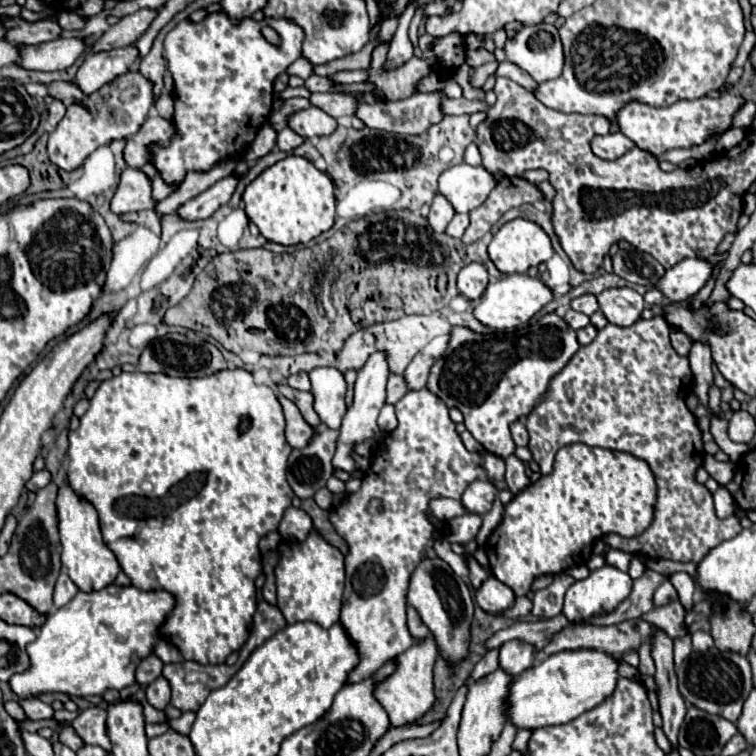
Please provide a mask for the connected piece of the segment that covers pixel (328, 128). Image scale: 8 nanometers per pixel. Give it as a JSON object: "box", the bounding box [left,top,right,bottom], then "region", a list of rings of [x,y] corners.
{"box":[287,107,337,139],"region":[[[309,107],[309,109],[295,111],[287,119],[287,125],[289,125],[289,129],[293,129],[303,139],[305,137],[331,135],[337,129],[337,121],[333,117],[329,117],[325,111],[317,109],[317,107]]]}

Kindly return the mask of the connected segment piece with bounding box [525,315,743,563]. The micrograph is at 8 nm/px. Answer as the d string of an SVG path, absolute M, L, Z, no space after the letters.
M653 317L649 321L641 319L631 327L617 327L607 325L603 327L597 337L581 347L571 361L551 379L541 403L527 415L525 427L529 431L529 451L541 473L547 475L553 469L555 453L569 445L569 443L585 443L613 451L627 451L639 459L645 459L655 475L657 481L657 505L655 505L655 519L651 527L641 533L639 537L625 539L617 535L607 535L603 541L627 553L643 555L649 559L671 559L671 561L693 561L699 563L703 555L737 535L743 527L735 515L727 519L719 519L713 507L713 495L701 483L697 483L695 473L703 465L703 437L701 429L697 427L695 415L685 405L685 395L691 387L693 375L687 357L679 357L669 341L669 325L663 317Z

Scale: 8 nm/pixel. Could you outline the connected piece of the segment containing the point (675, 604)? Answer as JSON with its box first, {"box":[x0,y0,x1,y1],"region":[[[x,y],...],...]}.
{"box":[641,601,689,639],"region":[[[671,601],[669,605],[663,605],[663,607],[654,607],[651,613],[642,615],[641,619],[655,623],[671,639],[683,637],[689,631],[687,625],[685,625],[685,609],[679,601]]]}

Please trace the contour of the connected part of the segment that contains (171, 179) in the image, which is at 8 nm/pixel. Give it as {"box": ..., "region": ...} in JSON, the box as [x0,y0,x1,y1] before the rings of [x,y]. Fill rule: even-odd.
{"box":[149,13,303,185],"region":[[[225,13],[207,15],[201,23],[189,23],[187,19],[177,23],[173,31],[165,37],[165,59],[169,61],[169,71],[175,79],[175,113],[173,125],[175,135],[169,145],[149,145],[149,161],[161,173],[167,185],[181,185],[187,171],[205,173],[223,159],[241,161],[245,147],[255,139],[263,121],[269,121],[271,105],[273,105],[273,81],[279,73],[283,73],[295,59],[301,57],[303,31],[299,25],[287,19],[243,19],[233,25]],[[271,27],[279,35],[279,45],[269,43],[261,29]]]}

